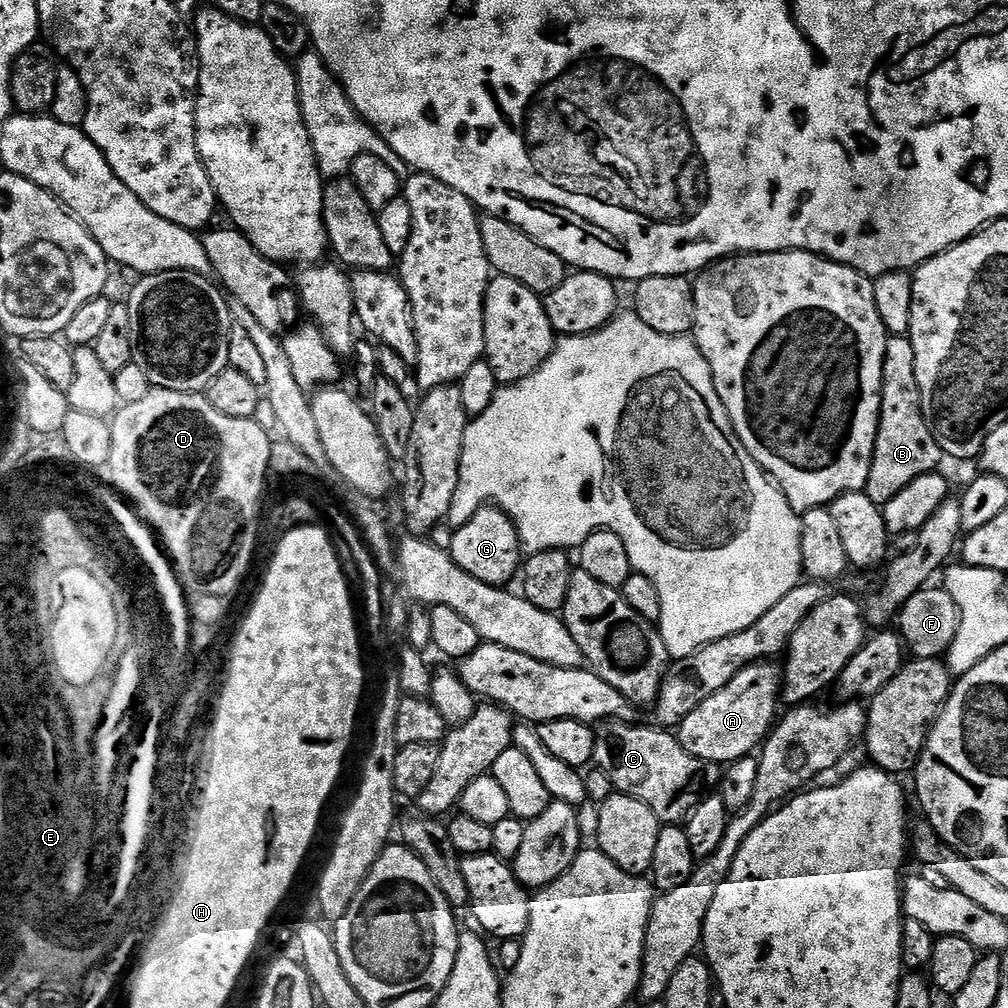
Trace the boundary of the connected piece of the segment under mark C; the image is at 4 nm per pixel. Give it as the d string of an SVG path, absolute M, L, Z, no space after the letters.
M610 720L601 723L595 729L596 741L592 759L595 767L610 778L613 789L621 796L634 798L636 803L650 806L652 813L659 818L661 825L676 826L687 821L693 810L719 785L722 775L721 765L706 762L694 754L690 754L681 746L679 739L671 731L659 726L647 728L641 722L627 722L625 720Z

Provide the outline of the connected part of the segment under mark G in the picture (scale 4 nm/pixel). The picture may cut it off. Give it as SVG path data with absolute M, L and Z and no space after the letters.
M485 506L477 510L474 518L466 522L462 527L451 533L452 561L466 574L478 578L478 582L495 584L497 586L507 585L512 575L519 573L522 568L522 549L520 547L520 535L514 526L514 522L495 506Z

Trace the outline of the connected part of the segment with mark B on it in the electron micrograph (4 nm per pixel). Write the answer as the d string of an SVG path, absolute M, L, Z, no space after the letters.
M889 335L884 355L884 369L882 370L882 390L880 391L880 425L876 435L876 445L872 455L872 469L866 489L870 502L885 505L914 478L922 478L928 472L937 471L941 466L942 453L938 442L934 442L934 434L930 434L930 426L926 426L926 418L922 414L920 395L918 394L918 378L914 378L914 346L907 336Z

